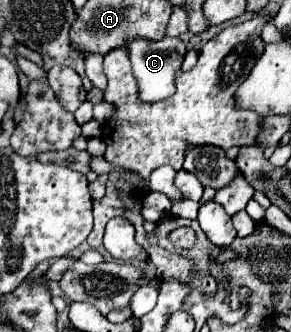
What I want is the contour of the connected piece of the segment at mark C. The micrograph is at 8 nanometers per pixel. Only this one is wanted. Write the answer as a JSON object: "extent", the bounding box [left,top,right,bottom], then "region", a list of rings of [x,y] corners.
{"extent":[126,37,186,103],"region":[[[128,37],[126,39],[126,51],[132,63],[132,73],[138,83],[140,99],[146,103],[162,101],[168,99],[176,93],[176,73],[182,67],[184,55],[186,55],[186,45],[178,37],[164,37],[160,41],[144,39],[144,37]]]}

